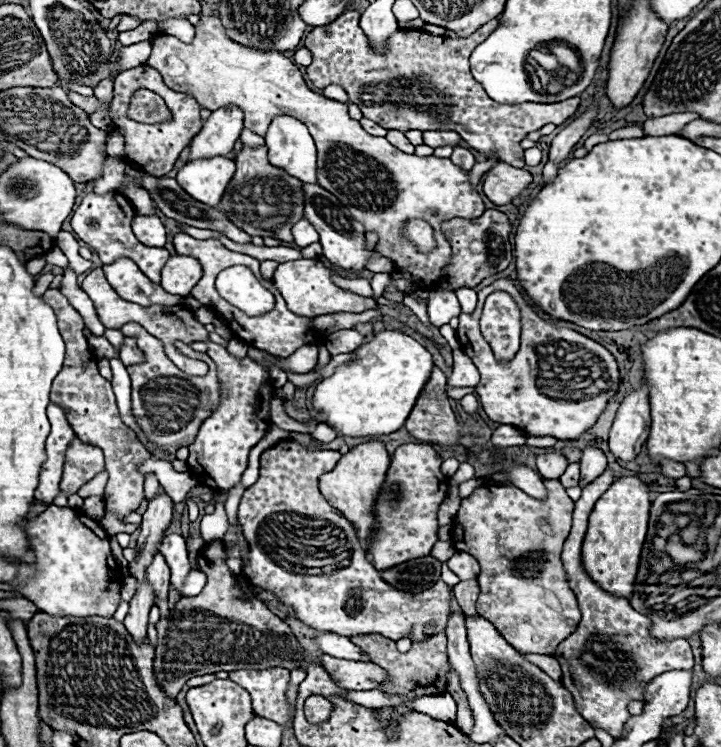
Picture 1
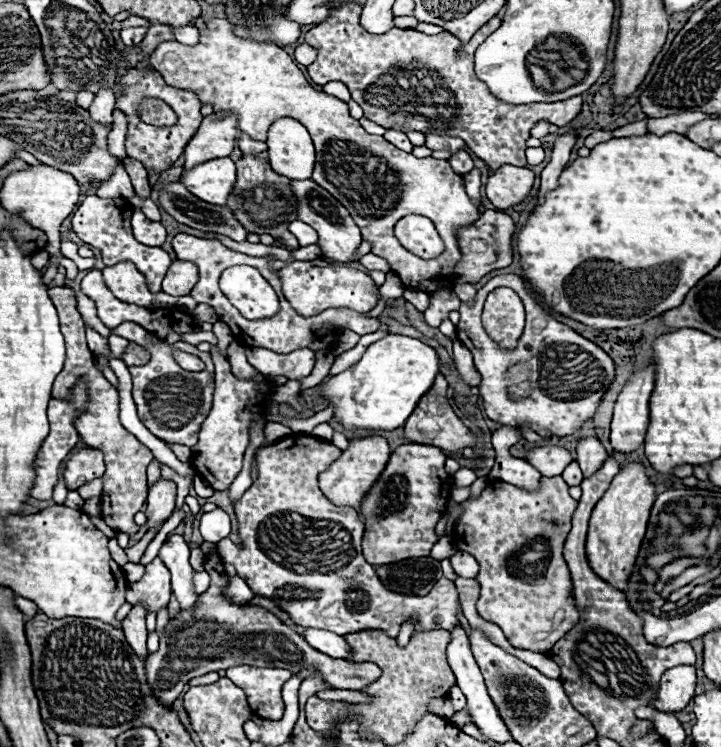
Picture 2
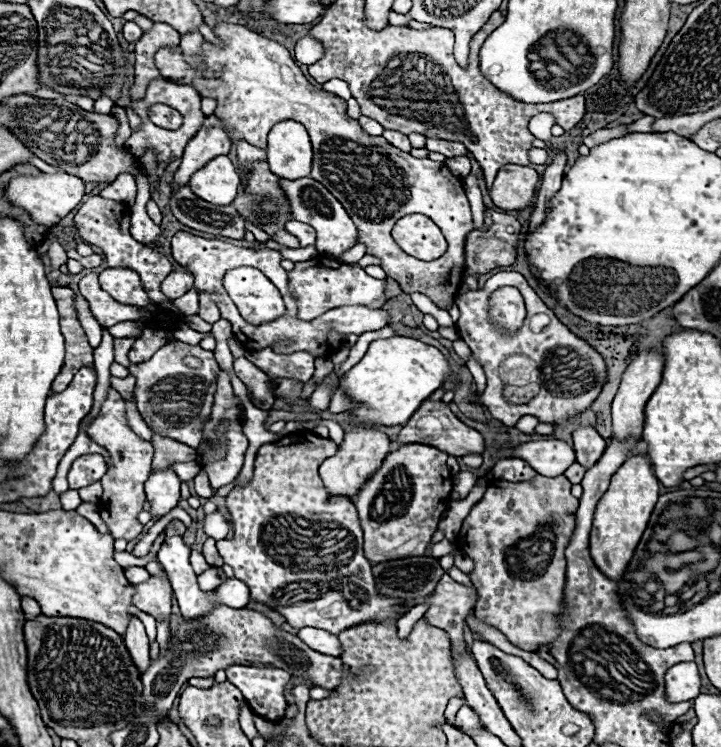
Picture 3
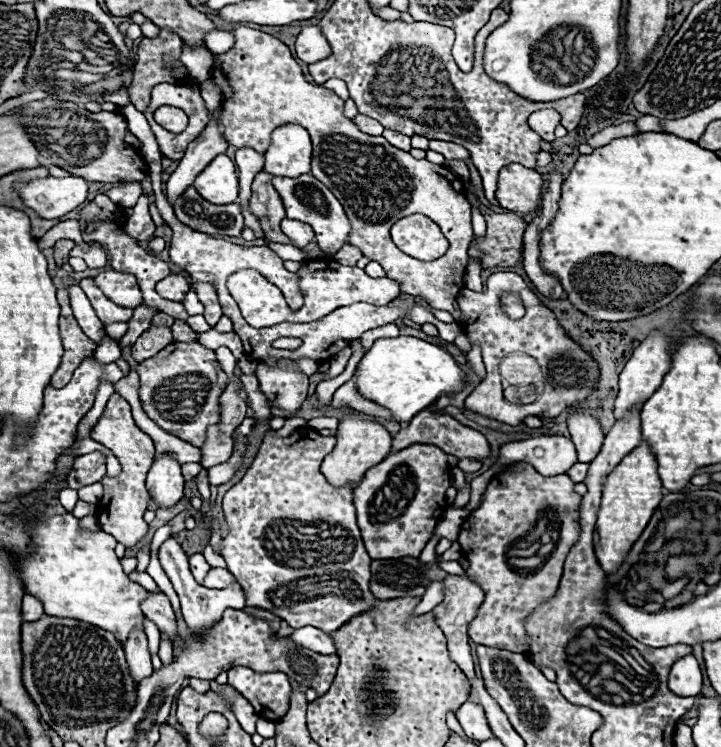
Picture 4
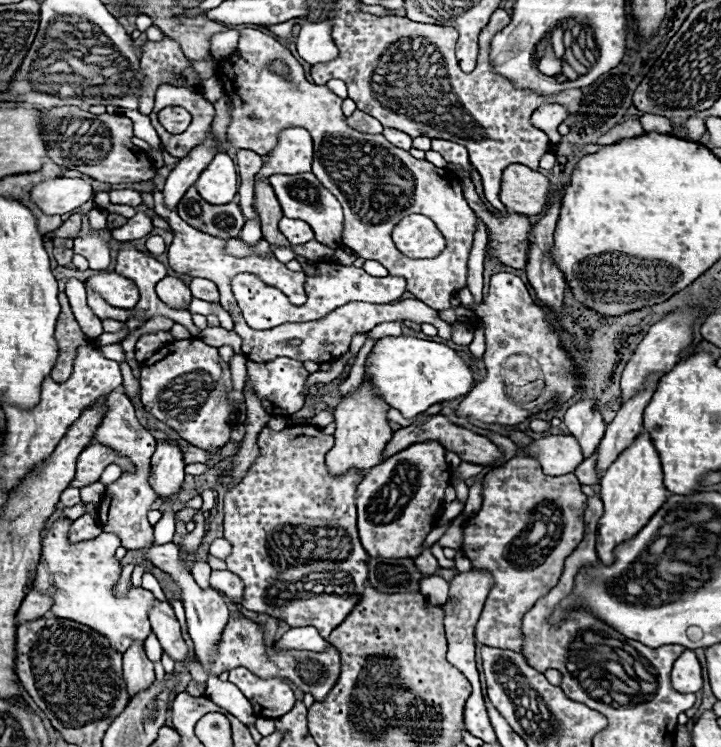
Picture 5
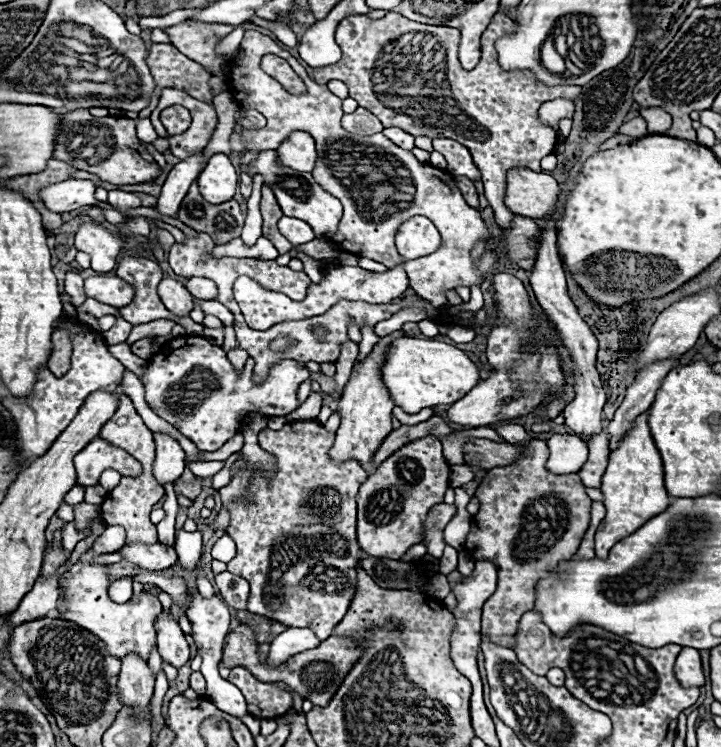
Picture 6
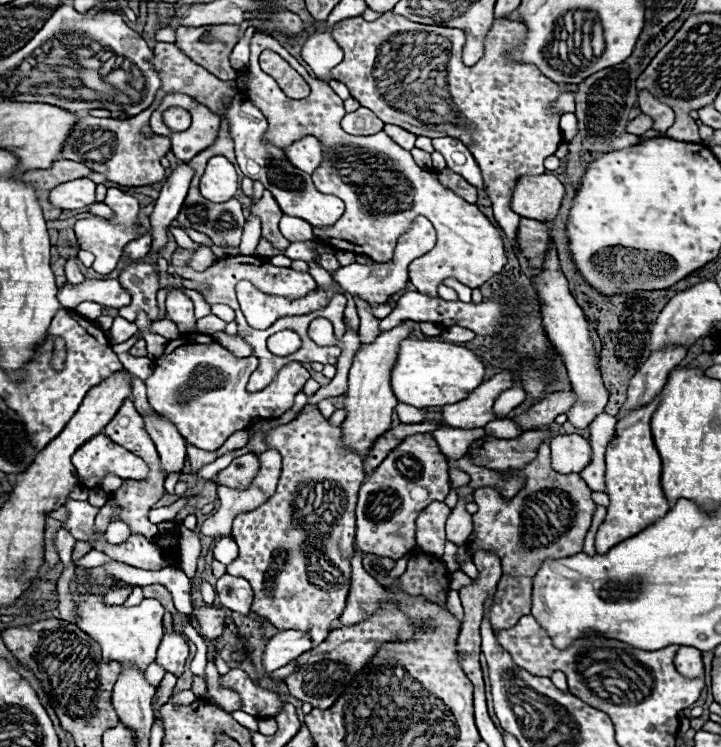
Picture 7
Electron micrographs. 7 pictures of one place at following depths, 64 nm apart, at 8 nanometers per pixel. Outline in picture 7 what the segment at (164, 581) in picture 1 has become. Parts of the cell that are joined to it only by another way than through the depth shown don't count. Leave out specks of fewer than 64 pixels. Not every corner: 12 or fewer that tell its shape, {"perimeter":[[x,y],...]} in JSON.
{"perimeter":[[166,630],[156,664],[182,676],[188,644],[178,632]]}

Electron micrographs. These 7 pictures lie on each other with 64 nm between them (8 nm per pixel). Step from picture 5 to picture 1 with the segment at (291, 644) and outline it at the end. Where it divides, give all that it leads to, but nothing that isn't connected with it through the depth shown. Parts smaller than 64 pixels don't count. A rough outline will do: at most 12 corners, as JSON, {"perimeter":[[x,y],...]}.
{"perimeter":[[334,632],[314,636],[324,654],[368,662],[348,636]]}

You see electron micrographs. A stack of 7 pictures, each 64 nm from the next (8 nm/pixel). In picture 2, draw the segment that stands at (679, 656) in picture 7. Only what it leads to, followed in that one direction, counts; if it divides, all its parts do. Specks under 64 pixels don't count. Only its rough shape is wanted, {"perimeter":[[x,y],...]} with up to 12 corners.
{"perimeter":[[674,666],[660,680],[660,712],[682,710],[696,694],[696,668]]}

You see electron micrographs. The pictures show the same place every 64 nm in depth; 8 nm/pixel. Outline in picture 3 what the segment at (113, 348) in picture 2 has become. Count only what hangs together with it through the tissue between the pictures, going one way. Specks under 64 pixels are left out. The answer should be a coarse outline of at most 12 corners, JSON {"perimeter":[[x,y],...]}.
{"perimeter":[[116,338],[114,354],[116,362],[130,366],[128,352],[134,338]]}

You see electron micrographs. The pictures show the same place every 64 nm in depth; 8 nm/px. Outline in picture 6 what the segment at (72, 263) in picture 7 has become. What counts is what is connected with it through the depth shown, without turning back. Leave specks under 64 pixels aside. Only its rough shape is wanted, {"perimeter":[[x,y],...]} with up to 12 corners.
{"perimeter":[[70,270],[66,274],[66,292],[74,306],[84,302],[82,276]]}

